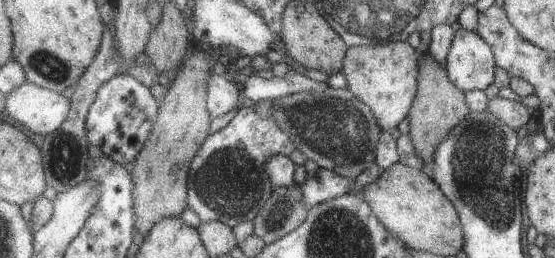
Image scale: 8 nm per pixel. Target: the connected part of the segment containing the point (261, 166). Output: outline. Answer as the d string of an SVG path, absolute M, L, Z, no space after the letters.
M240 107L235 117L223 129L211 134L198 150L189 174L189 206L202 217L204 222L220 221L234 228L239 224L253 221L275 191L267 173L267 164L278 154L290 157L297 165L303 165L307 159L291 139L290 133L282 130L274 117L263 117L254 107Z

